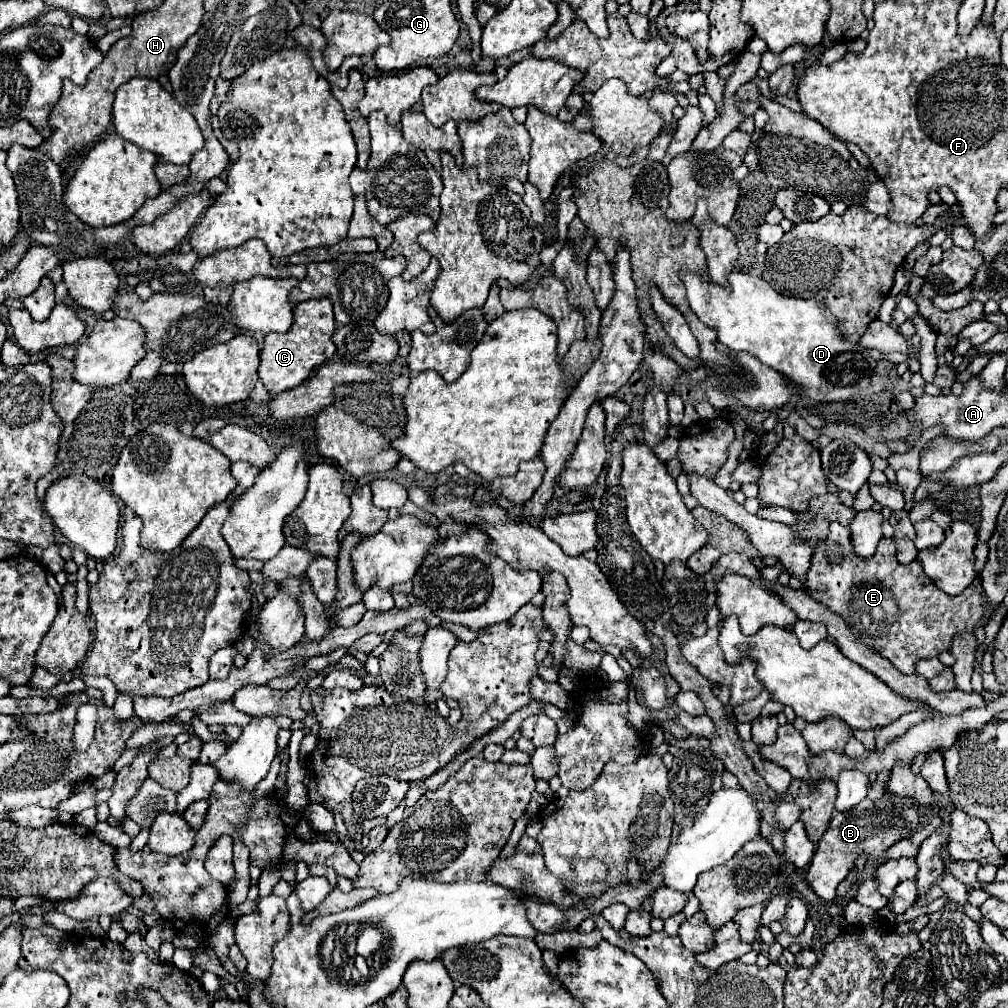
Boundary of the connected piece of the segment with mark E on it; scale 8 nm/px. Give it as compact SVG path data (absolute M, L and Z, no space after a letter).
M837 520L829 524L829 536L815 548L809 588L831 612L845 618L863 644L883 654L901 674L917 674L917 660L951 650L957 634L973 634L977 626L989 622L989 602L977 584L967 586L959 596L937 590L917 560L907 566L897 562L893 538L879 542L879 556L861 558L853 552L849 528Z

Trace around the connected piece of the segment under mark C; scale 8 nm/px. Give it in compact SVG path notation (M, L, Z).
M329 298L305 300L295 306L295 322L285 334L267 334L265 346L261 350L261 364L259 364L259 378L263 380L265 388L277 396L293 386L303 384L321 364L325 364L337 350L333 342L335 332L335 318L333 306Z

